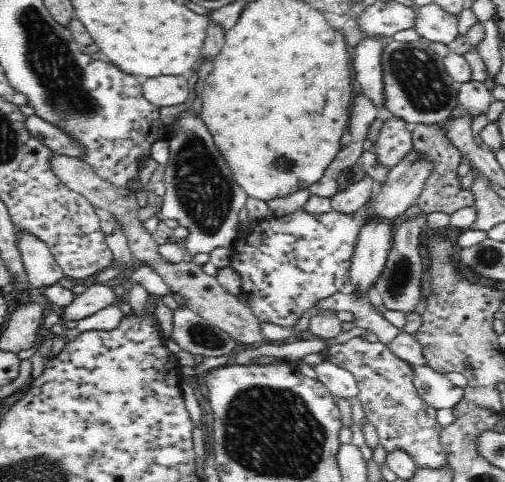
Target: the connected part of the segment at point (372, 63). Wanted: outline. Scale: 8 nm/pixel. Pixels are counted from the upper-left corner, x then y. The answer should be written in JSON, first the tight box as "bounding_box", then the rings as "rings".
{"bounding_box":[351,38,388,111],"rings":[[[388,38],[362,39],[351,49],[354,81],[358,83],[360,94],[368,99],[379,111],[386,109],[383,71],[381,66],[381,47]]]}

